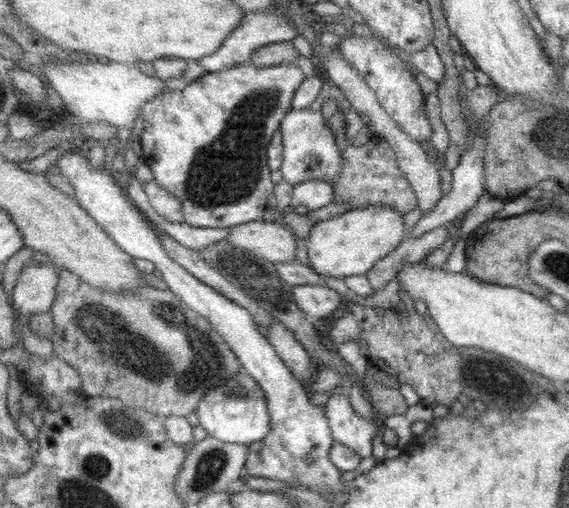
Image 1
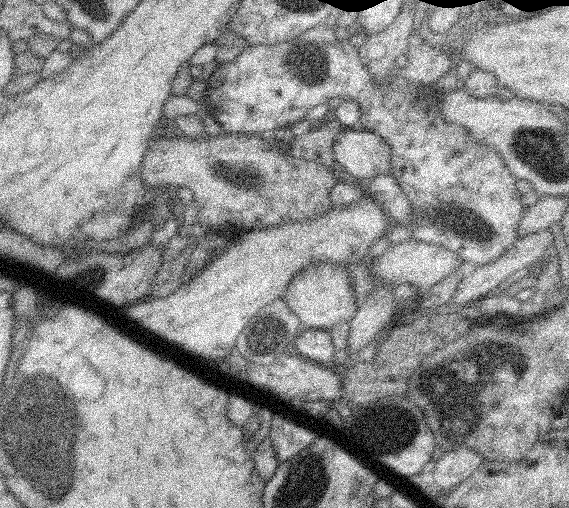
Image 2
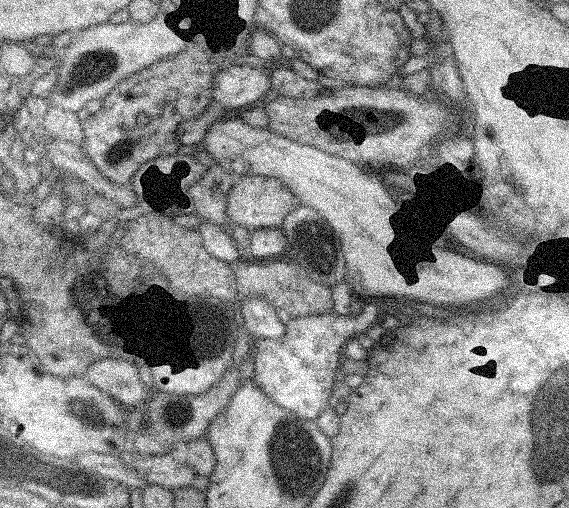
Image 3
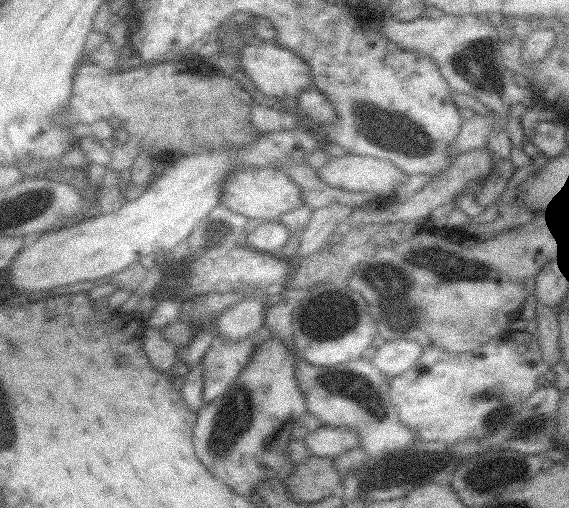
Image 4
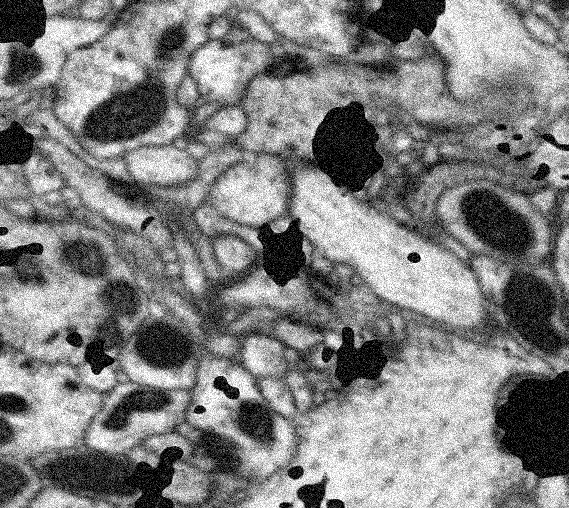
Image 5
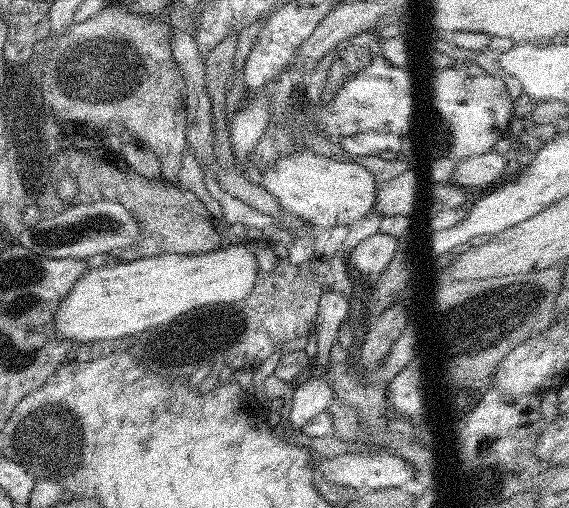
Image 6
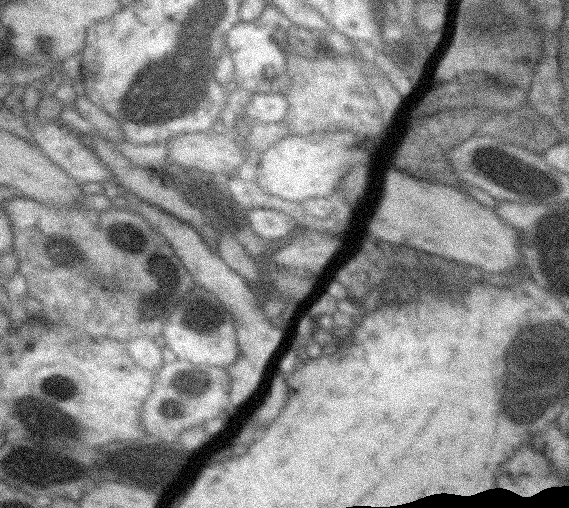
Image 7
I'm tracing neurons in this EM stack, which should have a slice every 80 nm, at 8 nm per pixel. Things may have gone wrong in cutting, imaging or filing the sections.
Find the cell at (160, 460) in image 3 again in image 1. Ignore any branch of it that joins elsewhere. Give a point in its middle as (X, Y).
(271, 507)

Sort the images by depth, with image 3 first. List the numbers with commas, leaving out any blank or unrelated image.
3, 2, 4, 5, 7, 1, 6

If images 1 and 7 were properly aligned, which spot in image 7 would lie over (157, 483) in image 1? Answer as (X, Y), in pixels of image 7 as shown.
(132, 406)

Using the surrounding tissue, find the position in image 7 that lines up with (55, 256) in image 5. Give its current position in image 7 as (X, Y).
(92, 237)

